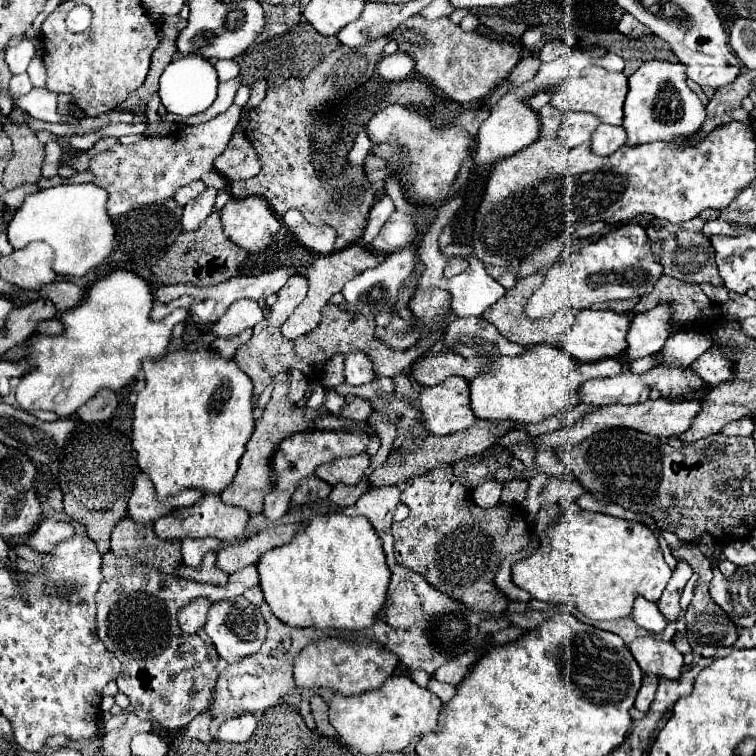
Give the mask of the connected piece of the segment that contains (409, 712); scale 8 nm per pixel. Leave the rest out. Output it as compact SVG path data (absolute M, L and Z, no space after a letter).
M391 676L381 688L357 696L335 692L329 702L329 722L347 746L363 754L401 752L413 736L435 730L441 708L443 702L427 688L417 686L409 676Z

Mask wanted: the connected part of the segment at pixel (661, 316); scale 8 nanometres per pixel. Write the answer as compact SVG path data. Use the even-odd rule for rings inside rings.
M655 306L643 314L637 314L627 332L627 362L635 362L647 354L659 352L669 338L671 310L667 306Z

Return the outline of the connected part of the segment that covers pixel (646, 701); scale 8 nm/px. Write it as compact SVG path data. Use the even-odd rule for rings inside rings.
M645 674L643 676L643 684L641 684L641 690L637 694L637 700L635 700L635 708L641 710L641 712L647 712L651 702L655 700L655 692L657 692L657 684L659 684L659 678L653 676L653 674Z

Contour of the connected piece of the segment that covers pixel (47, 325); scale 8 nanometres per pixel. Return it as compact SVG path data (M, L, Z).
M53 318L53 320L41 320L39 324L37 324L37 332L39 334L61 334L61 330L63 330L63 326L61 326L61 322L57 320L57 318Z

